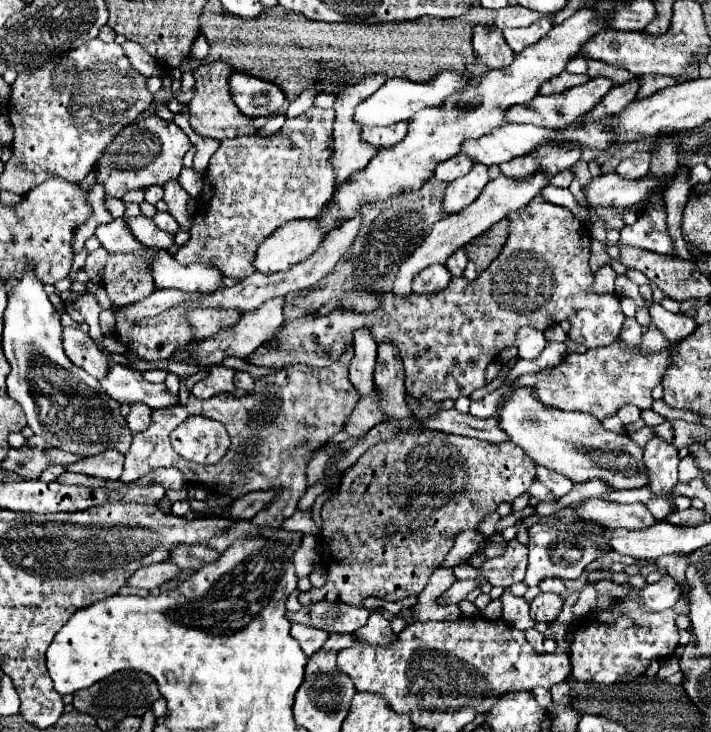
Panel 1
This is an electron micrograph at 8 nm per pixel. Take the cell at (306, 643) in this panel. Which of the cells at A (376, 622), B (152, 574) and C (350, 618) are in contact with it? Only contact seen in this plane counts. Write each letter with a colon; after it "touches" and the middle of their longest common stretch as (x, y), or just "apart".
A: apart
B: apart
C: touches (312, 626)

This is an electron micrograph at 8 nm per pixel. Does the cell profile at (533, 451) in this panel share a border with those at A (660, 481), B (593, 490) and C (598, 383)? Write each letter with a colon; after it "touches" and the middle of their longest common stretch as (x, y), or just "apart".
A: touches (646, 466)
B: touches (597, 481)
C: touches (549, 406)

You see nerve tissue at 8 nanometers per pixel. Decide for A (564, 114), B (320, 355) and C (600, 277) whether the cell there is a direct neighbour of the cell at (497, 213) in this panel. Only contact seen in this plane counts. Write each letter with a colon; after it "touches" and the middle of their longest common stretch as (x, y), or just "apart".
A: apart
B: touches (524, 206)
C: apart

